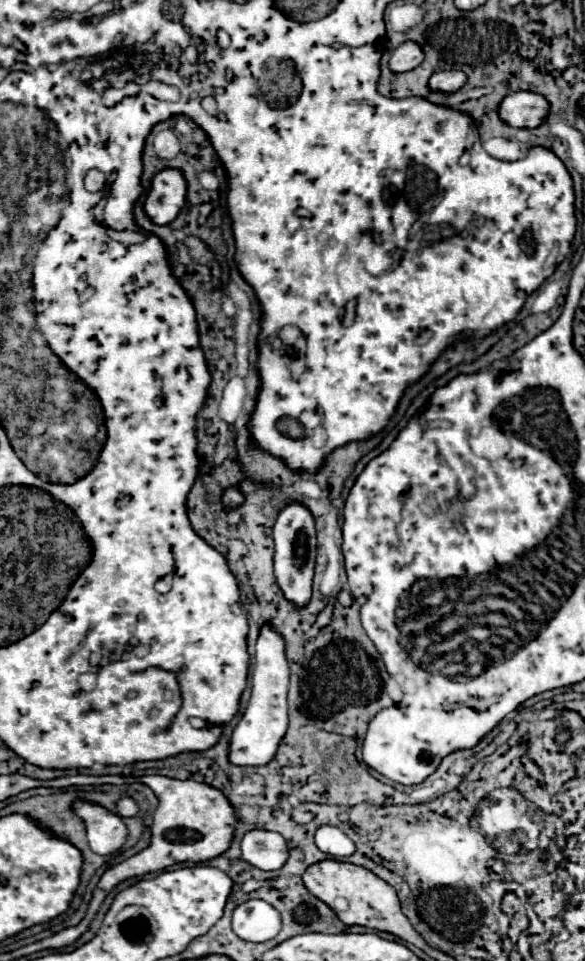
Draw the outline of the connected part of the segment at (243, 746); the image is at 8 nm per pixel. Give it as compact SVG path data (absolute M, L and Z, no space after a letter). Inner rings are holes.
M263 626L257 646L255 646L255 672L253 672L253 692L249 706L233 730L229 744L229 760L235 766L265 766L269 764L279 748L287 732L287 686L289 686L289 664L285 658L283 638L271 630L271 626Z

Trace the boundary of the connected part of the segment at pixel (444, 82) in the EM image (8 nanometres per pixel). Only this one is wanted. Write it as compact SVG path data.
M451 70L451 72L435 72L431 78L429 78L429 90L431 92L457 92L463 82L465 82L465 74L463 72L457 72L457 70Z

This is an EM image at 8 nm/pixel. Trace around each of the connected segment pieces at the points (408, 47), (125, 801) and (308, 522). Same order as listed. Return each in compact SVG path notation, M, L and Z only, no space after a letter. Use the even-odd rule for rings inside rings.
M405 42L393 50L389 60L389 70L401 74L417 68L421 62L423 62L423 50L419 50L419 46L413 42Z
M121 798L117 802L117 814L123 816L123 818L129 818L129 816L137 816L137 804L131 800L131 798Z
M301 504L285 506L273 526L275 540L275 556L273 570L277 586L281 588L285 600L289 600L295 608L305 608L311 600L311 584L315 574L315 522L311 512Z

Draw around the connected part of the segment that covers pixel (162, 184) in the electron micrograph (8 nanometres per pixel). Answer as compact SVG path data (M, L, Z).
M161 170L153 182L145 200L145 214L159 226L171 224L185 204L185 178L177 170Z

